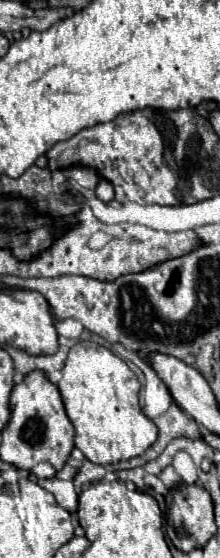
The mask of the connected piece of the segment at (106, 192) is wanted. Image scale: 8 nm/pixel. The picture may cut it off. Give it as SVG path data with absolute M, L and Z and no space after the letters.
M100 180L100 184L98 184L98 188L96 188L96 194L98 194L98 198L100 200L104 200L104 202L110 202L110 200L114 200L114 188L112 188L112 184L108 182L108 180Z

